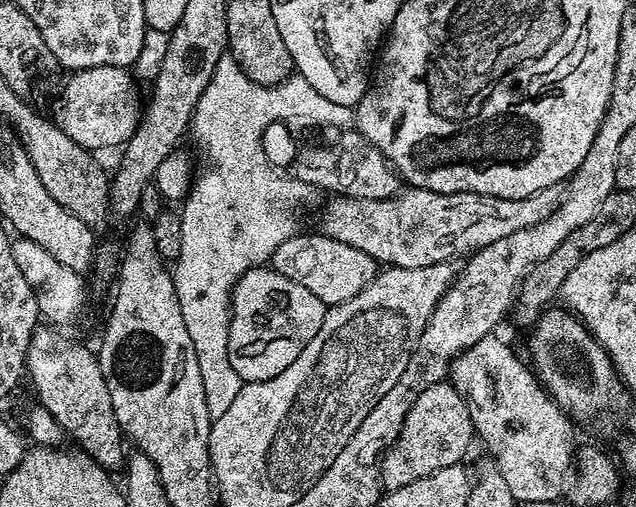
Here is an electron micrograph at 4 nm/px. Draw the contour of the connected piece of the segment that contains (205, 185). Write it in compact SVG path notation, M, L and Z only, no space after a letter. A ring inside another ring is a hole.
M229 54L224 55L215 66L210 84L203 90L193 112L191 136L205 147L205 160L209 165L201 177L198 175L192 181L188 195L180 205L182 250L179 251L172 274L179 306L183 310L183 322L187 322L187 334L191 334L191 342L199 358L209 417L213 420L222 417L224 411L235 402L243 383L241 376L231 366L230 354L227 352L233 286L237 283L237 277L248 268L266 263L265 180L270 179L271 165L261 139L267 126L278 122L294 122L300 116L305 120L318 120L321 124L352 125L355 120L354 109L327 102L327 98L323 98L323 94L319 94L311 82L299 75L290 76L282 84L256 84Z

